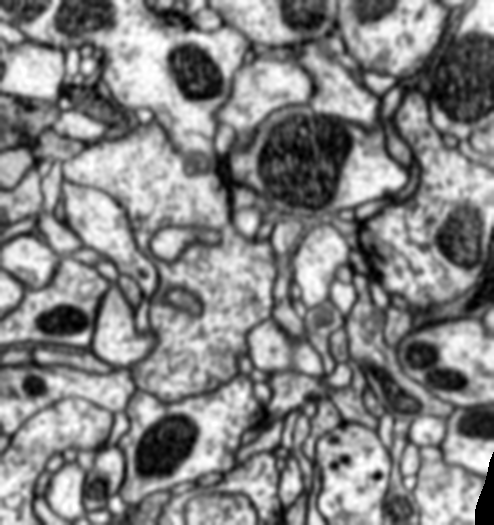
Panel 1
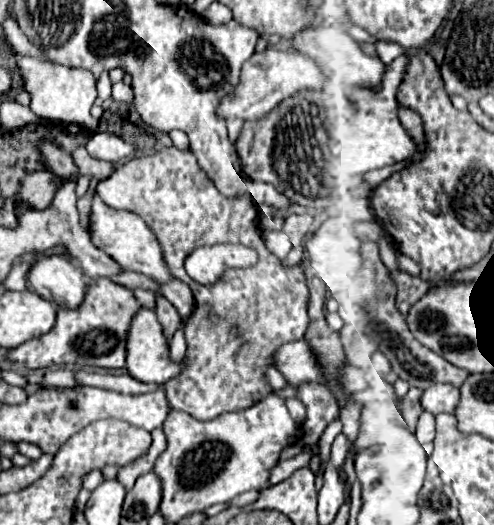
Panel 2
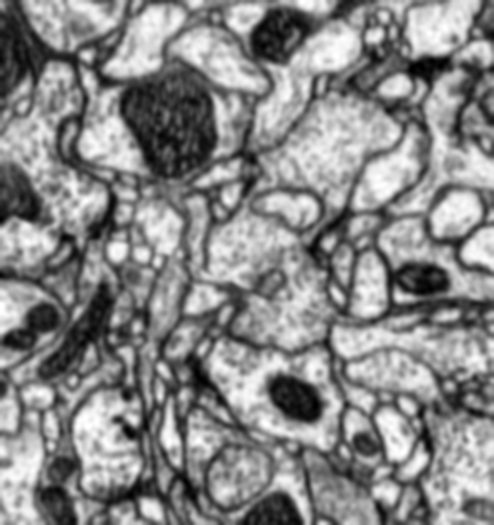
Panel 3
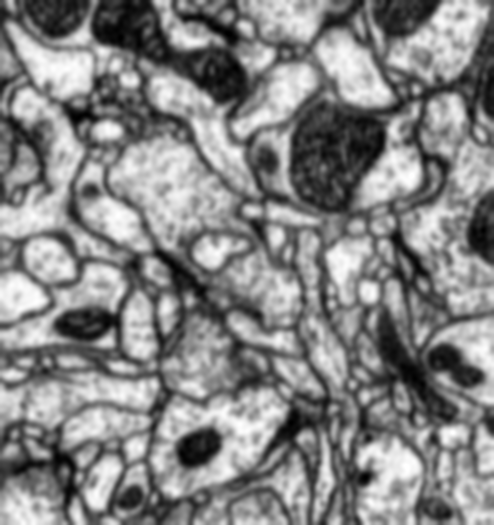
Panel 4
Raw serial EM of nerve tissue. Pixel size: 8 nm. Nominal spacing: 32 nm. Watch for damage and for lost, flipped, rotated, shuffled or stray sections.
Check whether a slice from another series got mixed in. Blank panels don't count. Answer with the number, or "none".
none

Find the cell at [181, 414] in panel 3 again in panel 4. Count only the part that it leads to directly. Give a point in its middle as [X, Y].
[306, 439]

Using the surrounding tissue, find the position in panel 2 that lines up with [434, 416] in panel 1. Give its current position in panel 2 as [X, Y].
[450, 382]

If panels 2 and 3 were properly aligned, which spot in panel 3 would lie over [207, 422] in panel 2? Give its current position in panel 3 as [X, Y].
[288, 357]

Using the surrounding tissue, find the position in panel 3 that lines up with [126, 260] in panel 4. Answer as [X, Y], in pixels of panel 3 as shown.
[383, 216]

